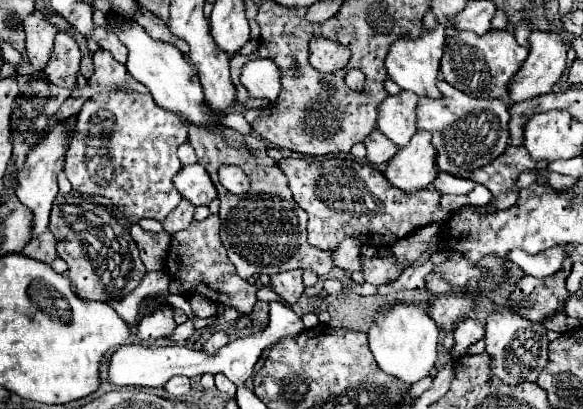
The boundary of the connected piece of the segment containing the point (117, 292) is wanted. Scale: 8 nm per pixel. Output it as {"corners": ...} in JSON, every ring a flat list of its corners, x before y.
{"corners":[[75,192,57,196,51,210,49,232,57,238,57,256,67,262,69,278,77,296,83,300,121,300,135,290,145,276,137,244,129,234,129,222,109,198,81,196]]}

